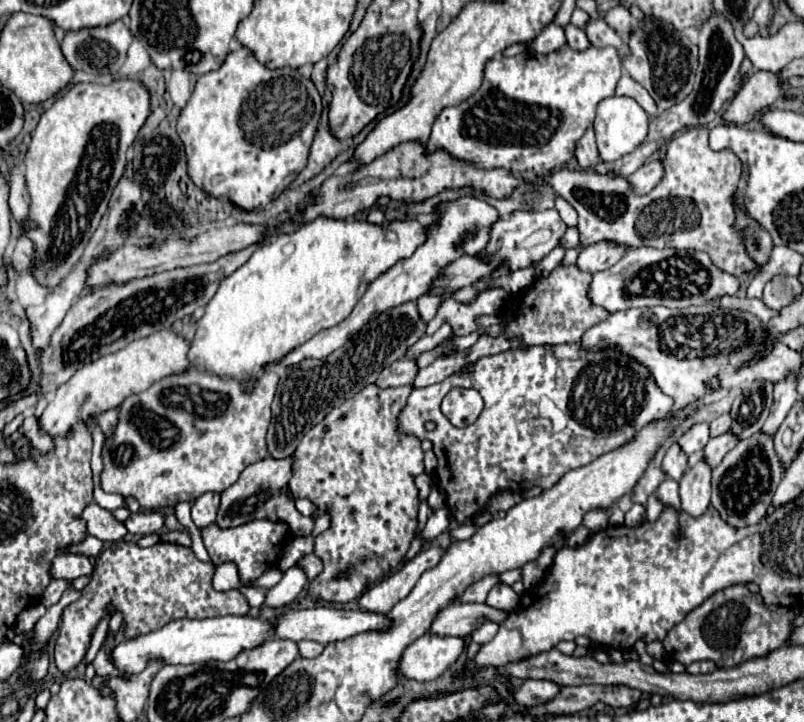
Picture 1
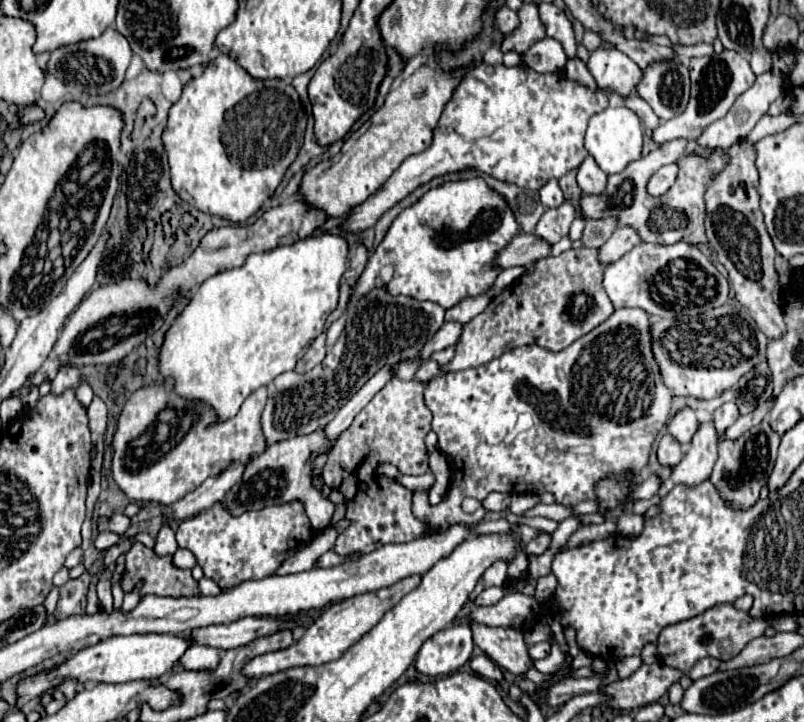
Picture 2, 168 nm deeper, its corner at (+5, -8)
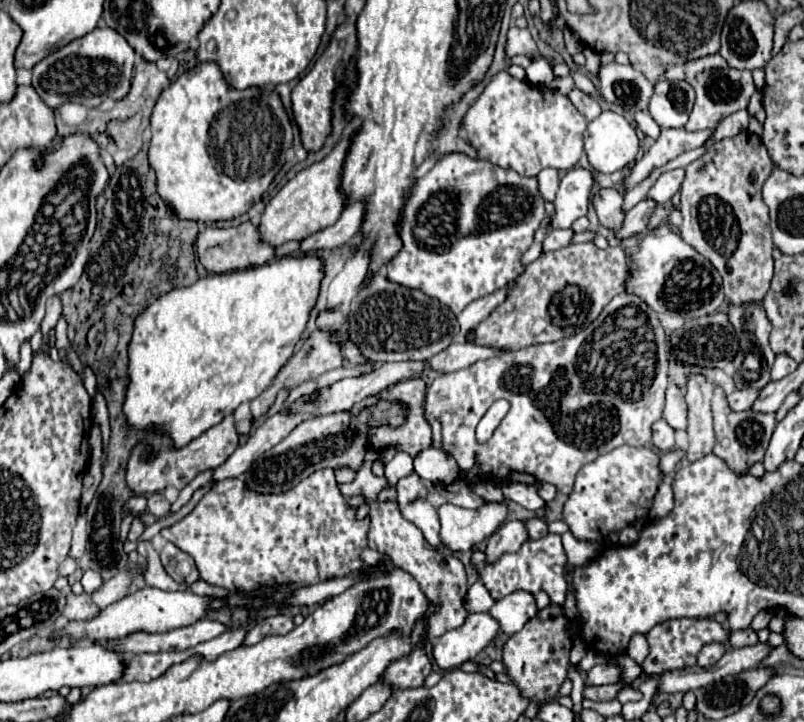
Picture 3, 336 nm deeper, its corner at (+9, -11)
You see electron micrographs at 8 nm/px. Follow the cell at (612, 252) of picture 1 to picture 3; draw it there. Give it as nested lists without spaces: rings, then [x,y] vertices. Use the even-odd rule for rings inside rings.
[[[641,200],[635,208],[631,208],[627,214],[625,214],[625,220],[623,220],[623,226],[615,232],[615,238],[617,240],[627,240],[631,236],[637,236],[641,234],[645,228],[647,228],[647,218],[653,210],[655,202],[653,200]]]

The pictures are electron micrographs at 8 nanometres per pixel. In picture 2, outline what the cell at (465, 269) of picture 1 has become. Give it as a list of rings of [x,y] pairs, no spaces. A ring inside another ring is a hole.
[[[529,233],[529,235],[517,235],[497,257],[497,263],[507,269],[513,265],[529,265],[531,261],[543,259],[551,253],[551,243],[545,239]]]

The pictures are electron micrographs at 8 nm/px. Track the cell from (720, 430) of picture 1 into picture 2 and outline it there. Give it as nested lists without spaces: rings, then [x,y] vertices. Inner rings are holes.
[[[729,401],[725,405],[721,405],[715,413],[713,413],[713,421],[715,421],[715,429],[719,433],[723,433],[729,425],[735,423],[735,419],[739,417],[739,407],[735,401]]]

